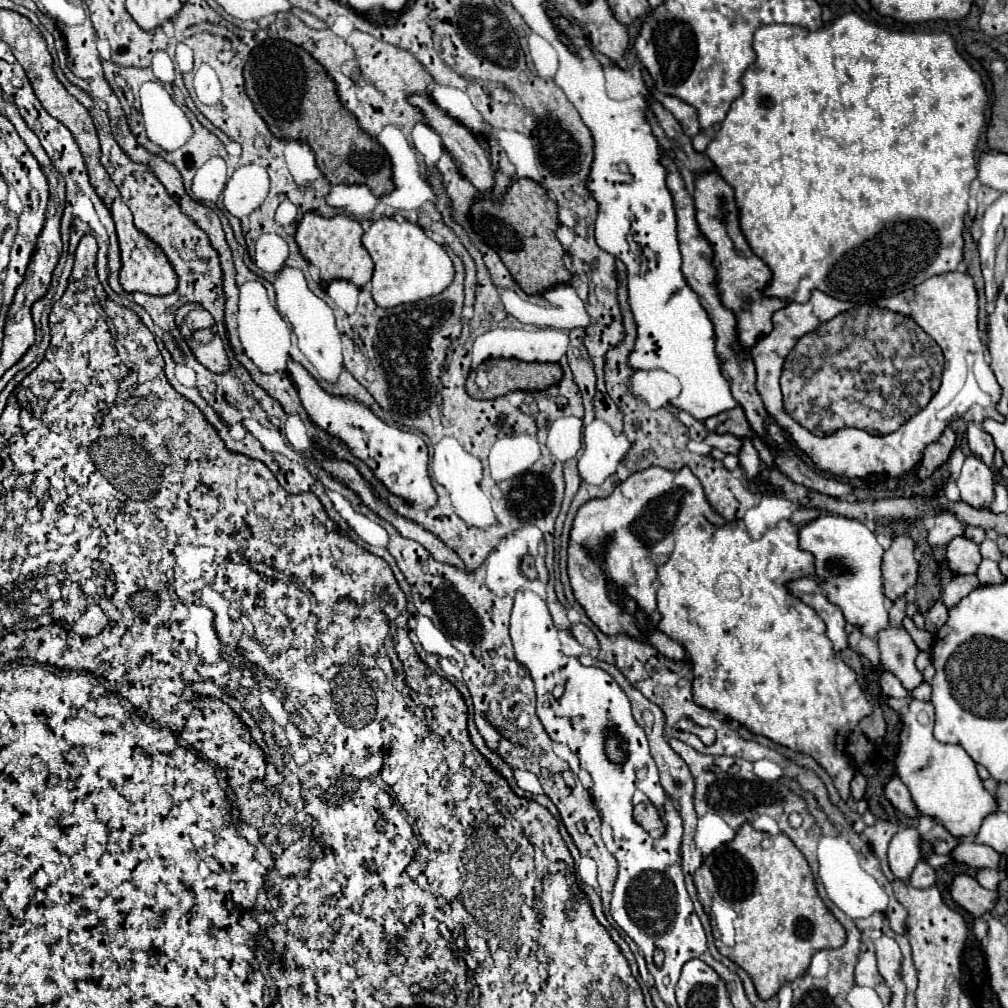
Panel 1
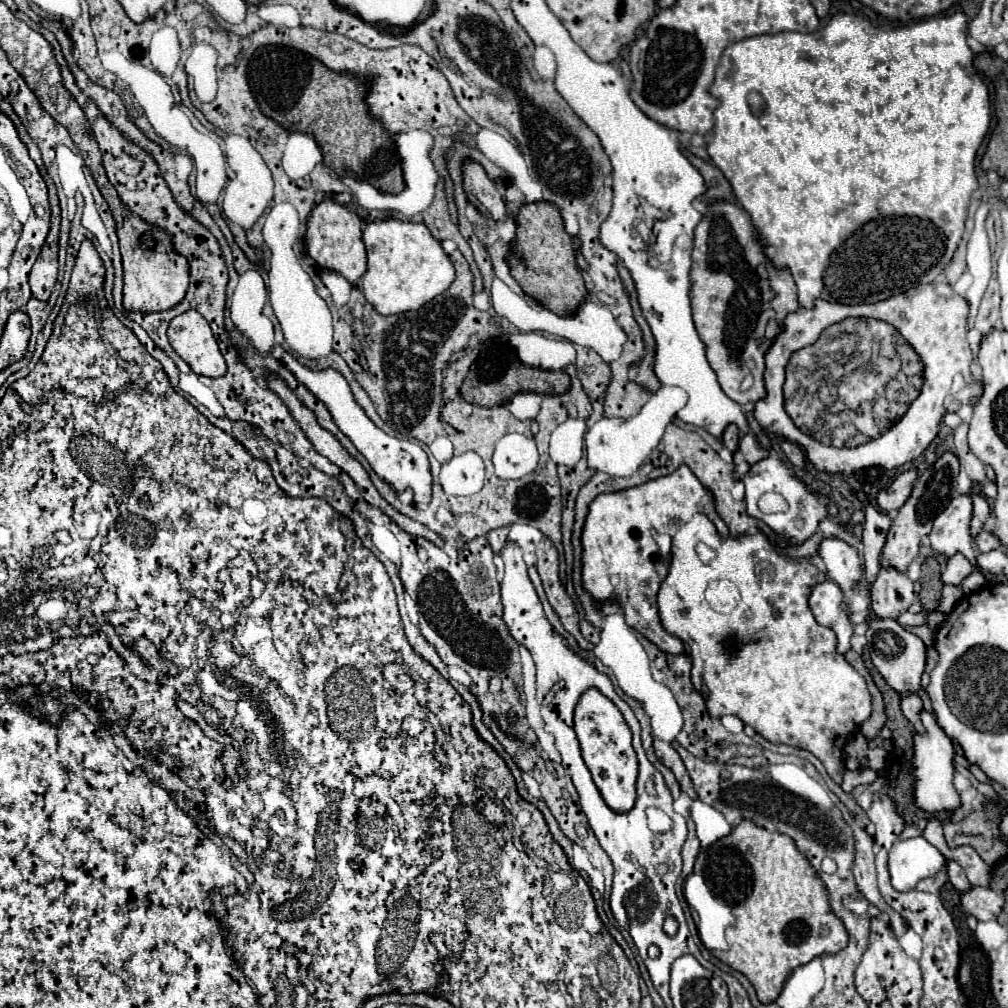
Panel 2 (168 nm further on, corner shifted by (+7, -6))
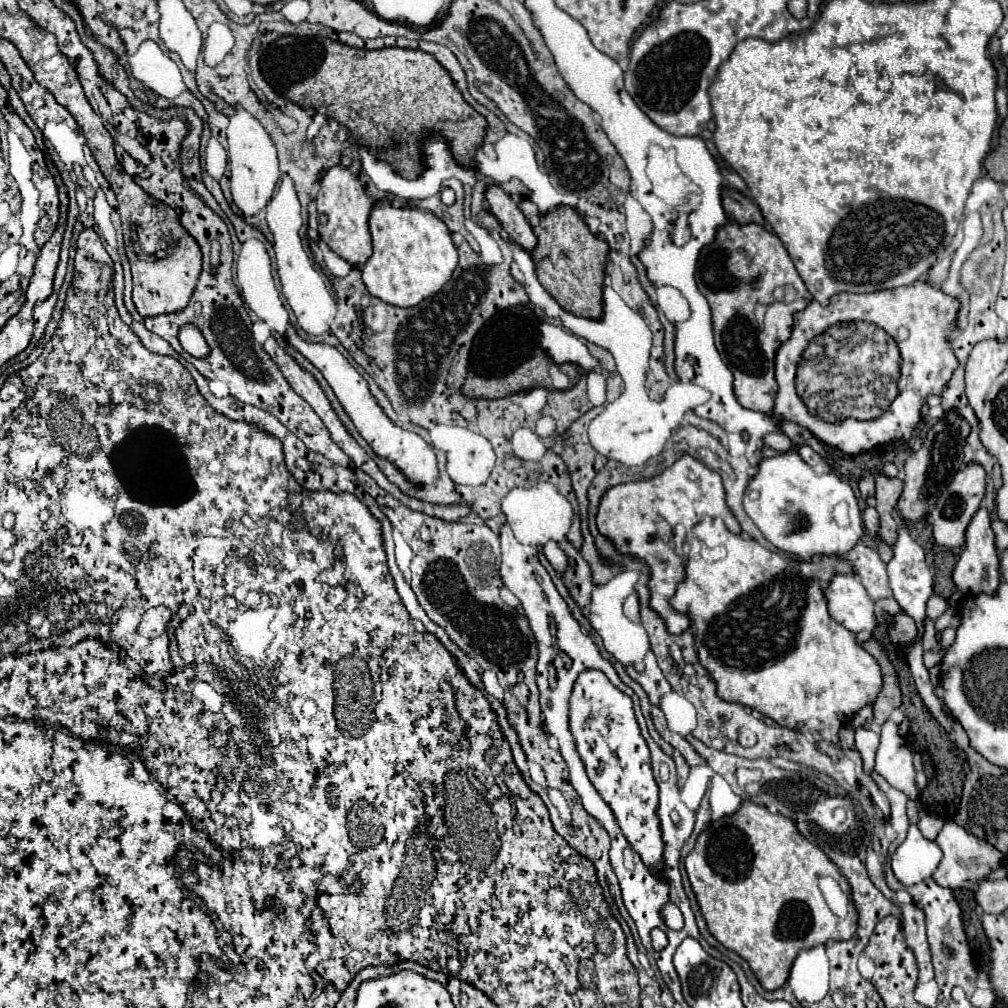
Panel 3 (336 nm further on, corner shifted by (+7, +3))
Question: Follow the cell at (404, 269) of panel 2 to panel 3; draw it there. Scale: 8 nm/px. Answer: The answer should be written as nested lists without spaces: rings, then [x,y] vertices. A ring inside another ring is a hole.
[[[374,207],[368,219],[374,253],[360,267],[370,295],[396,307],[414,307],[444,287],[458,265],[446,225],[432,213],[408,207]]]

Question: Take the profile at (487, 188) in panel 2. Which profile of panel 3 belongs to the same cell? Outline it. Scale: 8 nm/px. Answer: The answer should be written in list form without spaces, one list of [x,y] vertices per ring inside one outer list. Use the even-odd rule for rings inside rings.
[[[488,185],[484,191],[484,199],[488,201],[492,215],[500,221],[500,225],[508,231],[508,235],[526,251],[534,249],[536,237],[532,233],[530,223],[526,221],[526,217],[518,209],[516,201],[498,185]]]

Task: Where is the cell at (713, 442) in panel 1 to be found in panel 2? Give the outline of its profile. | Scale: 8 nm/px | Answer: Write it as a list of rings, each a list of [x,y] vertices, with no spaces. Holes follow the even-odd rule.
[[[748,432],[748,434],[740,440],[740,452],[744,454],[744,458],[746,458],[750,464],[756,464],[756,462],[764,460],[764,458],[770,454],[770,450],[764,448],[752,432]]]

